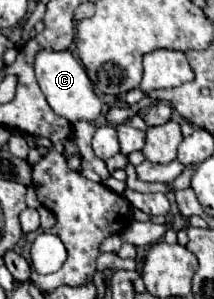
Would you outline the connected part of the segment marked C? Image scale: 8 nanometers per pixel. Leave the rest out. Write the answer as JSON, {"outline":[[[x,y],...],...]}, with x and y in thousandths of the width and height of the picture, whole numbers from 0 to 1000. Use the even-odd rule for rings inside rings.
{"outline":[[[187,167],[168,181],[168,201],[159,201],[159,241],[168,241],[178,281],[187,281],[196,308],[206,308],[234,361],[271,388],[308,395],[318,408],[355,408],[355,401],[430,408],[430,401],[449,401],[467,388],[477,341],[458,334],[458,321],[439,308],[439,288],[402,254],[393,221],[318,167],[290,167],[290,174]]]}

